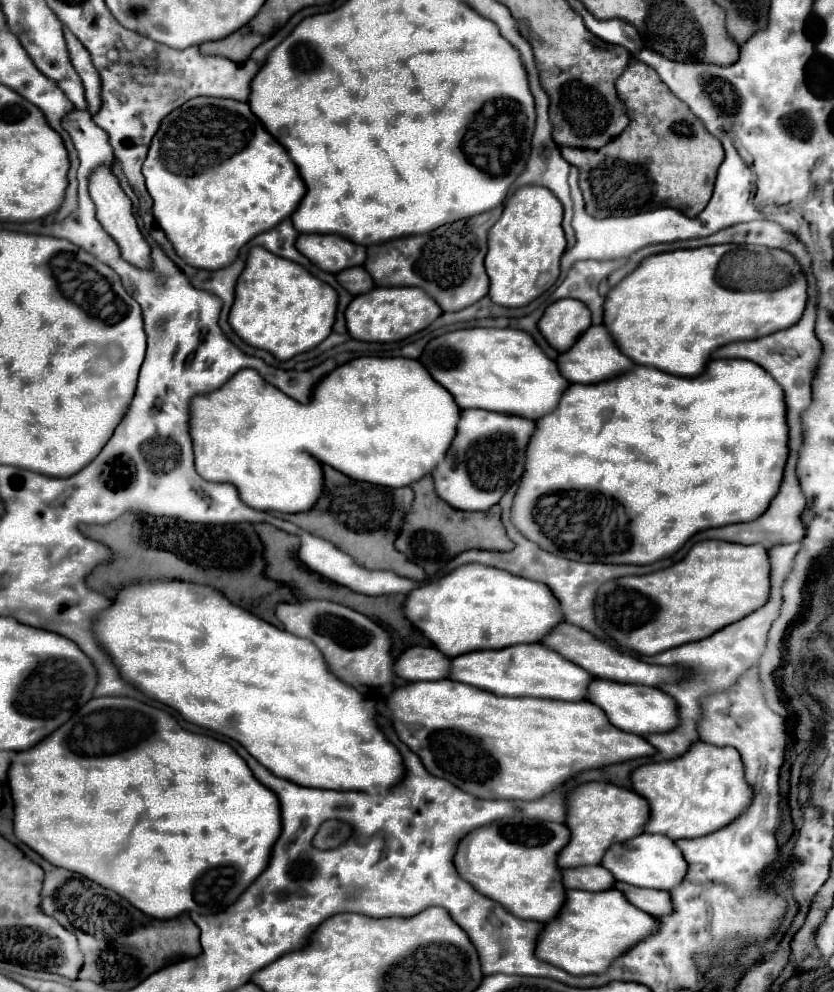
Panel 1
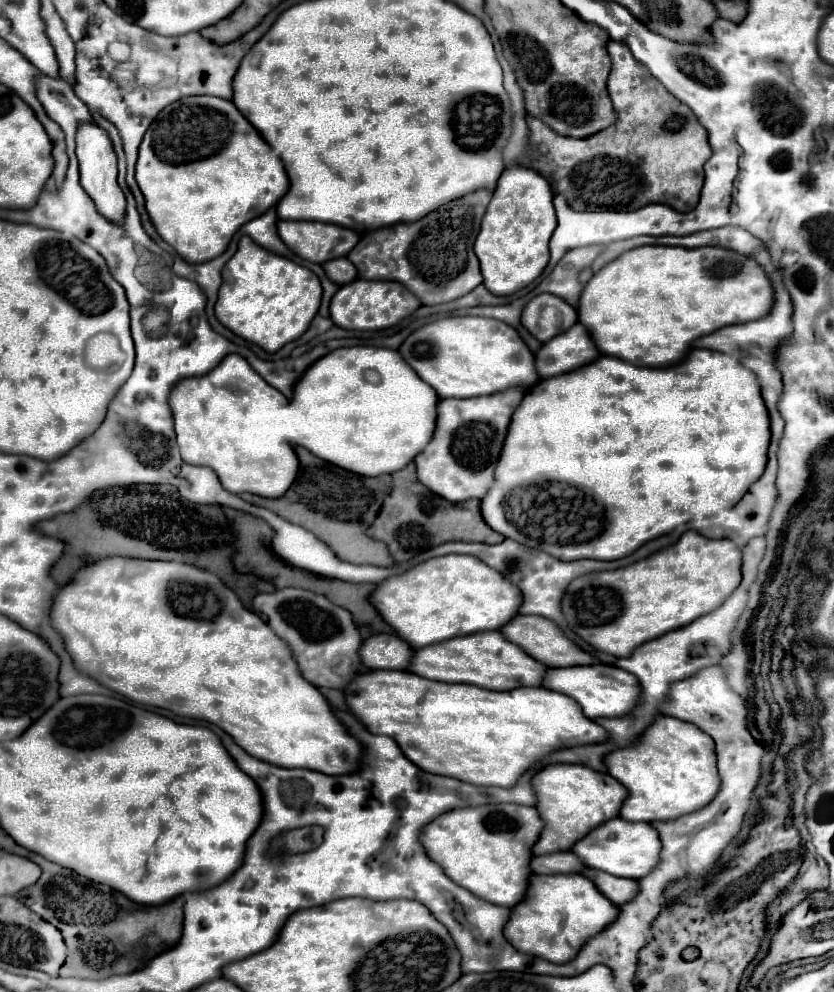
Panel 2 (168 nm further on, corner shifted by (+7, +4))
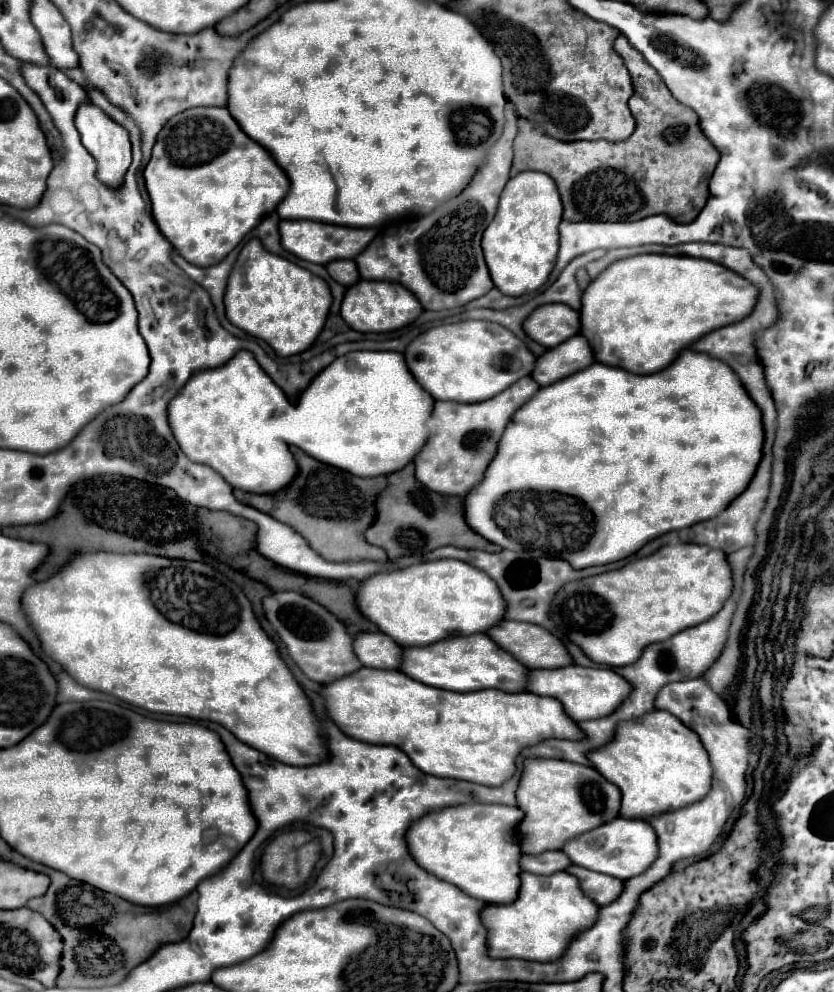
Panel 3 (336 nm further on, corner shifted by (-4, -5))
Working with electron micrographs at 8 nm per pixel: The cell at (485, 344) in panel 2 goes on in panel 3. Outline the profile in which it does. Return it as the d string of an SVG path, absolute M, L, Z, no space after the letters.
M483 320L443 324L419 334L405 350L405 360L415 380L435 398L453 402L483 402L535 368L533 352L505 326Z

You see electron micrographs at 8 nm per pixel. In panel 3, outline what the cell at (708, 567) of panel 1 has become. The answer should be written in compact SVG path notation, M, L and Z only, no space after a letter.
M669 544L655 554L629 562L621 570L565 584L555 602L551 602L551 618L557 630L575 642L593 662L607 666L629 666L637 662L641 652L655 642L665 642L673 634L697 626L713 618L733 592L733 572L723 550L703 544Z

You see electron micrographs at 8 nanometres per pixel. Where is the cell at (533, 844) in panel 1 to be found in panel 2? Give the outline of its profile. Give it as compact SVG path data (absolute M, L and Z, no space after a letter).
M514 803L480 805L438 815L422 829L420 841L426 855L438 861L454 883L470 889L470 893L488 903L514 907L524 899L528 889L528 877L532 875L530 847L538 841L542 825L534 807Z

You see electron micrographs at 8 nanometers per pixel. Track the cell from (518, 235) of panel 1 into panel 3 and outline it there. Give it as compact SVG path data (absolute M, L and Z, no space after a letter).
M521 172L507 182L497 214L481 240L491 280L501 294L523 296L539 290L547 282L559 252L561 216L561 198L553 178L547 174Z

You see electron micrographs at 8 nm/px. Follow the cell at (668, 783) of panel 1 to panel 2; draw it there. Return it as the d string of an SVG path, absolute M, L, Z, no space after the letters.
M658 715L646 737L630 749L616 749L604 757L608 773L628 789L620 817L626 821L670 821L708 805L720 787L714 741L692 723Z

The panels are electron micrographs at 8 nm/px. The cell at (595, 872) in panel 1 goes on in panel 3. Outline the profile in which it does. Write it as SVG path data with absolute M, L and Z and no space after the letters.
M549 852L549 854L539 854L537 858L529 856L529 854L523 854L521 858L521 866L525 872L533 872L533 874L543 874L543 876L549 876L549 874L555 874L555 872L563 872L571 866L571 860L565 852Z

